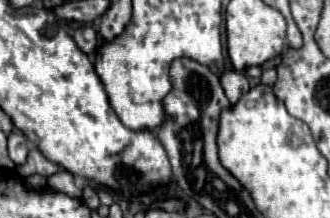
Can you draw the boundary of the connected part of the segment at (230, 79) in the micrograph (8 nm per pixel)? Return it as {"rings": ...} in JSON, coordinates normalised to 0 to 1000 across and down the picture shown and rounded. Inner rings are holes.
{"rings":[[[685,321],[667,349],[667,376],[673,376],[673,404],[679,404],[679,422],[703,477],[715,477],[727,459],[727,440],[758,413],[745,339],[721,330],[721,321]]]}

